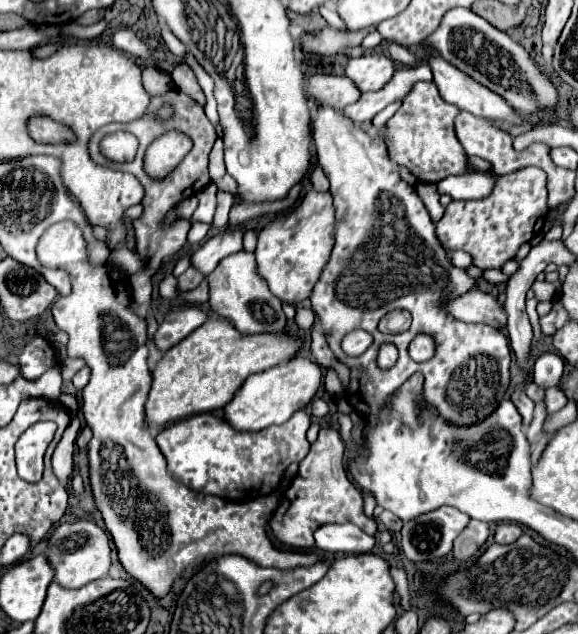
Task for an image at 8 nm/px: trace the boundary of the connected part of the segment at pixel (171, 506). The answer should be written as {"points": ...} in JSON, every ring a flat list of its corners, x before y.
{"points":[[51,226,43,232,39,244,37,244,37,258,39,262,45,262,45,266,51,268,65,268,71,274,73,290,67,296,59,296,57,302,51,306,55,324,59,330,65,330,69,334,67,352,69,356,83,358,87,366,91,368,91,380,83,388,83,414,87,420,87,426,93,430,93,438,87,446,89,450,89,466,91,466,91,488,97,502,97,508,103,514,105,526,113,536,113,542,119,552,119,560,123,568,137,578,143,586,147,586,157,598,163,598,175,578,193,564,199,556,201,560,211,560,219,554,241,554,259,566,279,568,279,570,293,570,299,566,313,566,317,562,323,562,325,558,315,552,293,552,293,550,279,550,273,546,273,542,267,538,267,526,269,519,278,507,281,496,273,492,265,498,247,500,247,502,229,502,217,496,197,494,195,490,189,490,187,486,179,486,169,472,165,456,161,454,159,446,155,444,155,436,151,434,147,420,145,420,145,402,151,390,151,372,147,364,147,324,141,316,137,316,129,308,131,298,131,286,127,276,123,276,113,266,105,264,101,268,93,268,91,262,87,262,85,252,85,240,81,236,81,230,77,226]]}

